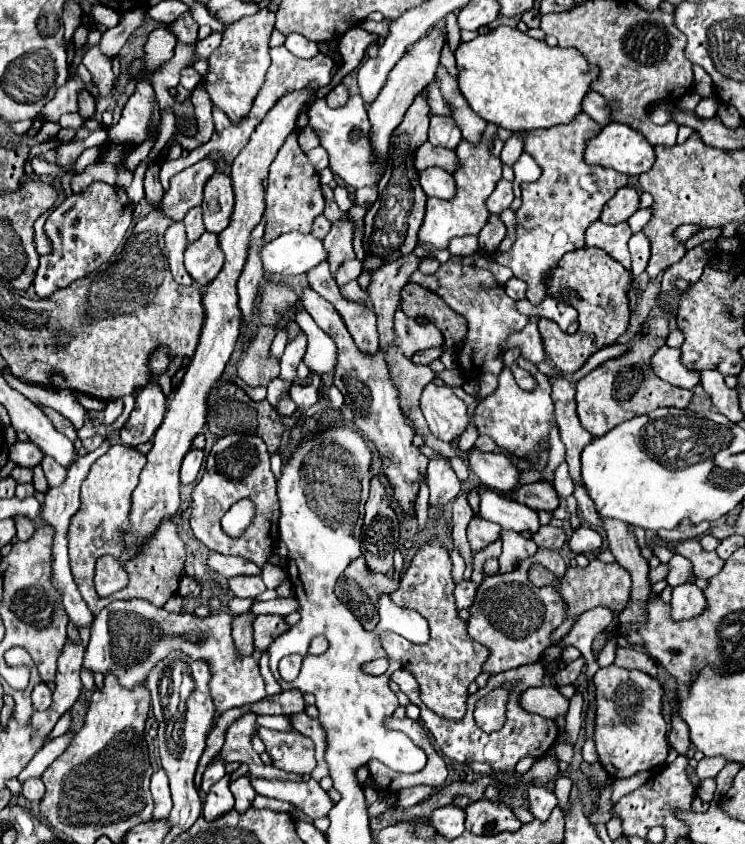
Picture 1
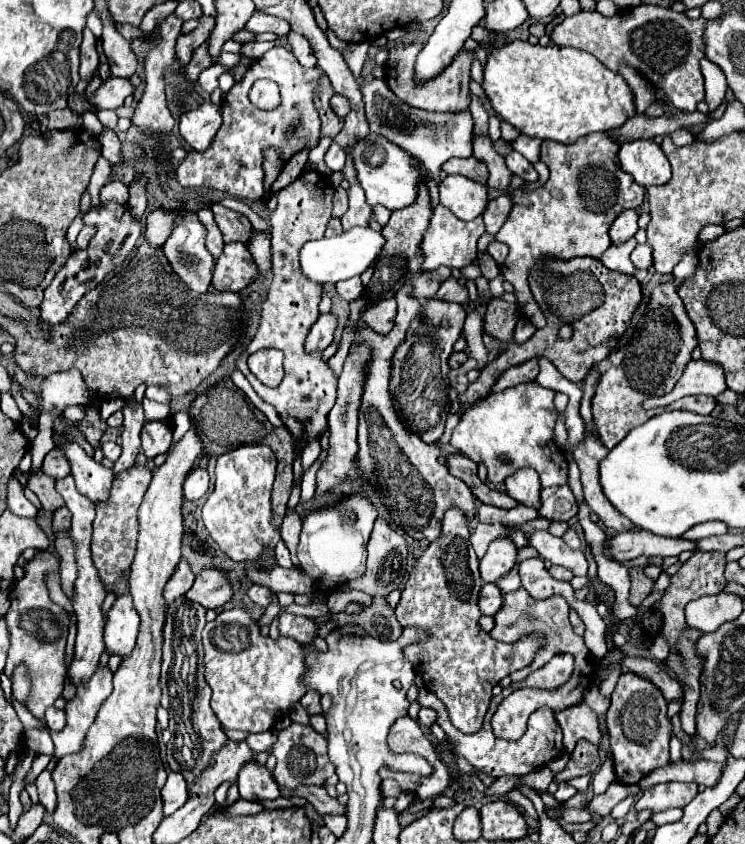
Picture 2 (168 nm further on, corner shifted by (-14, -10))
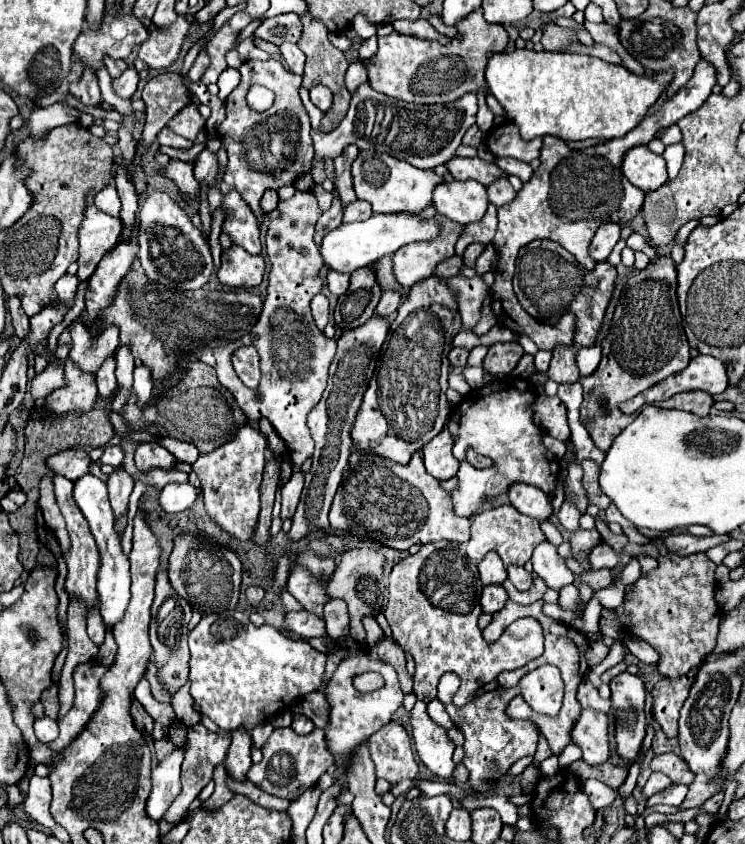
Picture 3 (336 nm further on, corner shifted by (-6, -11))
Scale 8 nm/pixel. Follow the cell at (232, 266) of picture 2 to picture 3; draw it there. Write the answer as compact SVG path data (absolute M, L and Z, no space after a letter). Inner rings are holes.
M231 245L221 255L221 269L217 273L219 281L227 287L257 287L265 275L265 261L261 255L249 255L243 247Z

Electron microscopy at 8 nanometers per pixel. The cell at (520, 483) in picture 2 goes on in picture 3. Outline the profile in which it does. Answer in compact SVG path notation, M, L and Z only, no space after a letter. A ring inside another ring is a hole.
M515 483L509 489L507 495L509 495L511 505L515 505L515 509L519 509L523 515L529 515L537 521L549 519L551 513L553 513L549 495L539 491L539 487L531 487L531 485L525 485L525 483Z

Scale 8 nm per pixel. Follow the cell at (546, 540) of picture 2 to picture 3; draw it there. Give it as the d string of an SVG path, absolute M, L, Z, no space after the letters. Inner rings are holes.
M549 541L535 547L531 561L533 561L533 571L545 581L549 589L561 591L565 585L575 581L573 573L565 565L565 559L557 555L557 547L551 545Z

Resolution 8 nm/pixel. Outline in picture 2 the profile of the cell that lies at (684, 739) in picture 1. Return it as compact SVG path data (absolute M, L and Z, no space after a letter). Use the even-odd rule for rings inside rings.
M695 552L685 564L683 568L671 578L671 586L665 590L665 596L661 598L661 602L657 602L655 606L661 610L663 614L663 628L661 632L665 634L665 638L669 640L671 648L677 648L679 654L683 656L683 664L687 668L687 682L685 682L685 698L683 698L683 706L681 706L681 712L679 712L679 718L681 718L681 728L687 736L695 736L697 734L697 722L695 722L695 716L697 716L697 702L699 702L699 670L701 670L701 658L697 656L695 652L695 642L697 638L701 636L699 630L693 630L689 628L687 630L687 624L685 624L685 606L695 600L695 598L701 598L701 596L707 596L707 594L719 594L725 586L725 578L723 578L723 568L725 568L725 554L723 552Z

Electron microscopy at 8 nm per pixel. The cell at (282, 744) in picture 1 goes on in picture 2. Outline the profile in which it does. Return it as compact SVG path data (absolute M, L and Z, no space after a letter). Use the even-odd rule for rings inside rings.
M291 724L289 728L279 732L277 742L273 744L273 754L277 758L277 766L273 770L273 778L279 786L297 788L301 784L323 784L329 776L335 774L335 766L327 756L327 740L323 734L315 732L311 726Z

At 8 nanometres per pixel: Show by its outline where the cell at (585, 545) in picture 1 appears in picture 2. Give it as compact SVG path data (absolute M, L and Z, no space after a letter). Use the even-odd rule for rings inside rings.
M645 530L639 532L623 532L609 540L607 552L617 562L629 562L637 556L679 556L685 550L693 550L695 542L683 538L663 538L657 534L649 534Z

